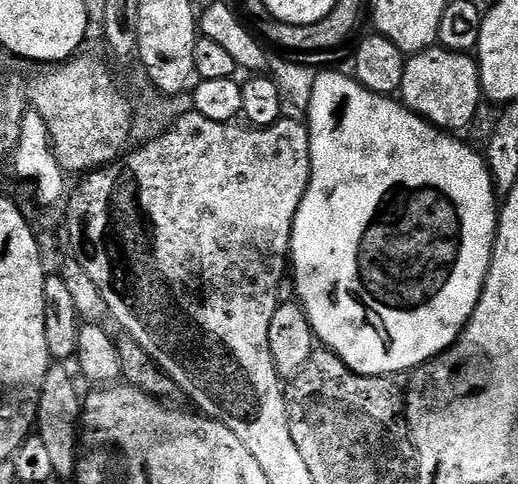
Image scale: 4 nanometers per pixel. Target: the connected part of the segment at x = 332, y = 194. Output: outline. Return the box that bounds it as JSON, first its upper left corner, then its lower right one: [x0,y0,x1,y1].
[289,70,501,377]

